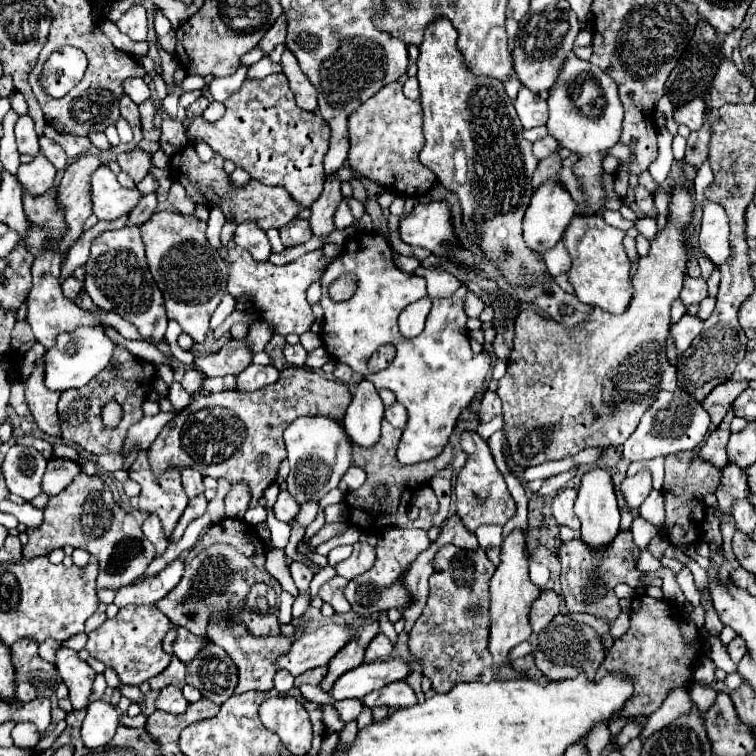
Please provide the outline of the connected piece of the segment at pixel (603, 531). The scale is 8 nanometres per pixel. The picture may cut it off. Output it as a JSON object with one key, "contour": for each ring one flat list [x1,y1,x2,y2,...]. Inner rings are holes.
{"contour":[[592,468,590,472,586,472,582,476,574,512,582,522,580,532,582,532,582,540,586,540,586,544,590,544,592,548,604,548,606,544,610,544,610,540,614,540,614,536,618,534,618,528,620,528,620,510,618,510,612,474,608,470]]}

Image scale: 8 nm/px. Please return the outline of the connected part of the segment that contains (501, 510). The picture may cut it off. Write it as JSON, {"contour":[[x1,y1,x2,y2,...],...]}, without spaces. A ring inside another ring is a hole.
{"contour":[[464,430,460,436,460,444,462,450,468,454,466,464,462,466,458,480,456,480,456,512,462,518,462,522,466,524,468,530,476,530,480,524,498,524,504,526,508,522,508,518,514,516,516,512,516,504,506,488,504,476,498,472,494,458,490,454,490,448,486,444,486,440,482,436,478,436,474,430],[476,496,484,498,484,504,480,504,476,500]]}

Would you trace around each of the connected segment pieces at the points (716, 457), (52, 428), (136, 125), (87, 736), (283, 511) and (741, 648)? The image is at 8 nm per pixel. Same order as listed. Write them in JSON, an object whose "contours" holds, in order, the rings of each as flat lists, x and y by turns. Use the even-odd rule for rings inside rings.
{"contours":[[[714,430,708,438,706,444,702,446,702,458,710,460,714,464,718,464,718,468,722,468,728,462,728,454,726,454,726,444,730,438,730,430]],[[42,360,36,364,32,376,28,378,28,382,24,384,26,388,26,402,30,406,34,424,46,432,48,436,60,438,60,420,58,420,58,412,56,412,56,404,60,394,58,392,50,392,44,384,42,384]],[[124,94,120,100,120,114,130,122,132,132,134,132,134,140,140,142,142,140,142,128,140,128,140,112,138,106]],[[96,700,86,708,86,712,88,714,82,724,82,740,86,748,106,746,118,728,116,708,104,700]],[[282,490,280,496,278,496,278,500,276,500,276,504,274,504,276,518,282,520,282,522,290,522,298,514,298,510,300,510,298,502,286,490]],[[738,636,738,638,734,638,730,644,728,644,728,654,730,654,730,658,732,658,732,662,740,662,742,660,742,656,748,652,748,648,746,648,746,642]]]}

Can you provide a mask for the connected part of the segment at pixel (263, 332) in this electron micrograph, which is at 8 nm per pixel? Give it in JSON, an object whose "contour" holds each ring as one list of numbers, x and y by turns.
{"contour":[[256,319,249,327,247,334,248,344,252,354,264,351,266,344,273,336,272,326,264,320]]}

